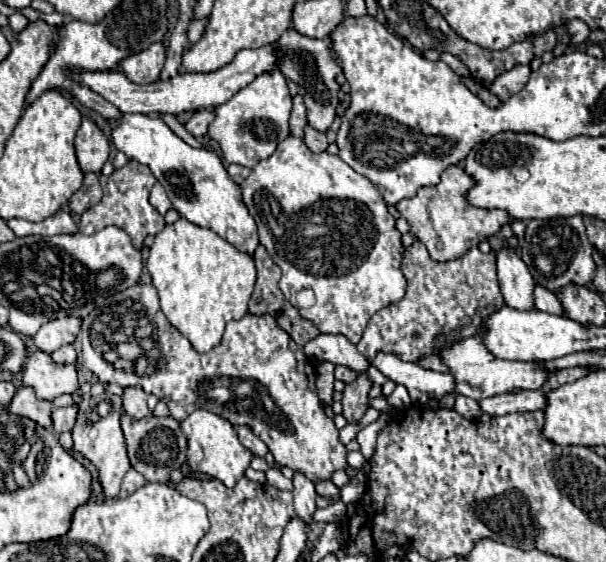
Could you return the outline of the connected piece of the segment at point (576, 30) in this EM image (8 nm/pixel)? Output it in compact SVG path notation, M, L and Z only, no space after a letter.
M570 20L566 24L568 28L568 34L570 34L570 40L572 44L582 44L588 40L588 34L590 34L590 28L582 22L582 20Z

